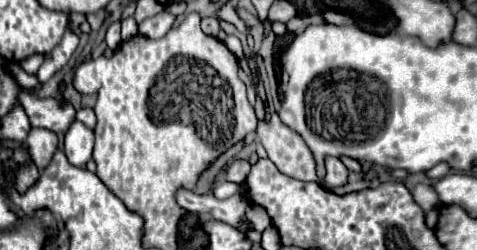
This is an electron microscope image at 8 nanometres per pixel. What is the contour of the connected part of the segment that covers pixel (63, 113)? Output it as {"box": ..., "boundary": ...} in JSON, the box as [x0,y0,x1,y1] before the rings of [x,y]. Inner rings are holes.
{"box":[18,92,76,132],"boundary":[[[20,92],[18,102],[30,118],[34,128],[46,128],[52,132],[66,132],[74,120],[76,110],[70,102],[60,106],[54,98],[38,98],[34,92]]]}

